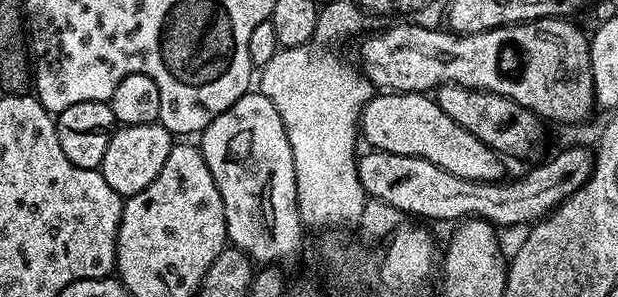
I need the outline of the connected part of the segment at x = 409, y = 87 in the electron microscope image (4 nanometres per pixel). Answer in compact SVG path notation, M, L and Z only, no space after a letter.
M567 18L530 20L524 24L507 24L503 28L468 36L461 36L450 30L438 32L435 28L422 28L419 24L395 24L384 32L364 35L358 41L357 67L372 86L379 90L427 94L438 89L440 84L460 84L466 88L478 88L481 92L496 92L508 96L544 121L560 120L563 124L575 124L578 120L585 119L591 111L596 111L597 105L593 76L590 74L589 40L586 35L583 37L583 32L577 25L571 23L575 22Z

